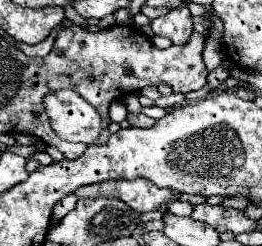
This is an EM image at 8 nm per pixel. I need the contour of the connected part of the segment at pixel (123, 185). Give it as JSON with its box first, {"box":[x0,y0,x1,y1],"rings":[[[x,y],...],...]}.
{"box":[75,178,179,212],"rings":[[[135,178],[135,180],[107,180],[99,184],[87,184],[81,186],[75,192],[79,198],[119,198],[125,204],[129,204],[135,212],[151,212],[151,210],[163,210],[167,202],[177,200],[179,194],[167,188],[159,188],[151,184],[147,178]]]}

